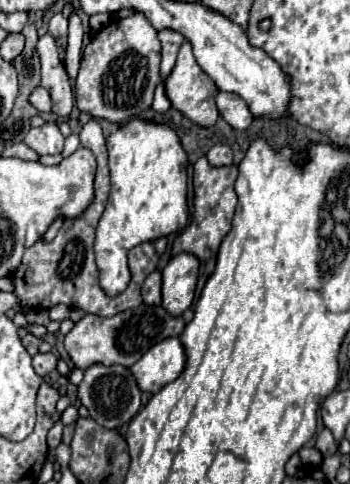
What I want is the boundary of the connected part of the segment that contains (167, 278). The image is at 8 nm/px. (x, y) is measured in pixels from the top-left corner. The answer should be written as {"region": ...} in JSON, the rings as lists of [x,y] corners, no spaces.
{"region":[[[180,253],[162,269],[162,307],[180,317],[193,304],[200,262],[194,255]]]}

